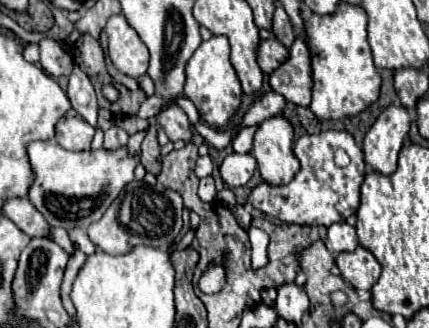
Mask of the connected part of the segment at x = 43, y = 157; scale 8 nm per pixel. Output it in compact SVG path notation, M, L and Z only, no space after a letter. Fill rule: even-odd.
M31 142L27 146L31 168L35 170L35 182L29 190L31 204L45 216L49 226L87 228L91 222L99 220L107 206L119 196L123 186L133 180L135 166L139 164L139 154L129 156L129 148L121 146L117 150L63 150L57 142Z

